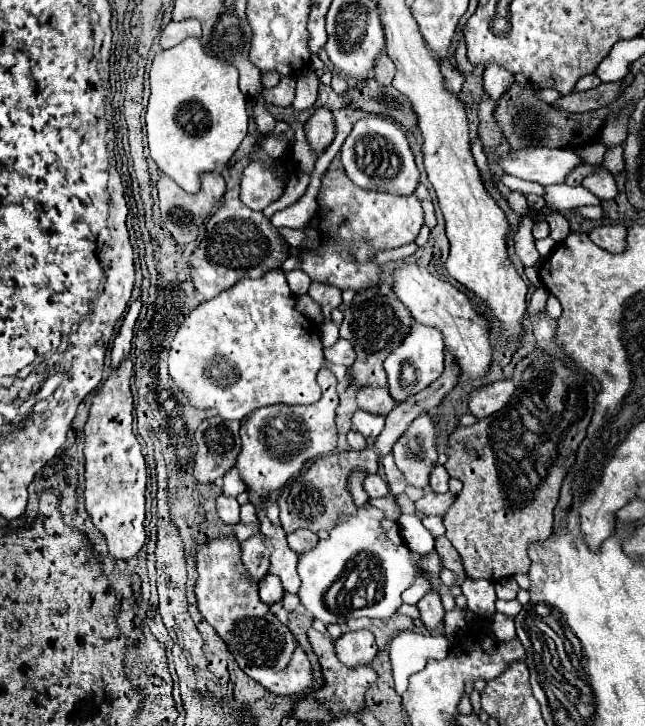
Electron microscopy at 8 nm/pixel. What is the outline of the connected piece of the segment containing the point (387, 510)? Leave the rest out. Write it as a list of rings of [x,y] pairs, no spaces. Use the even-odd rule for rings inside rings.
[[[387,495],[387,497],[379,497],[379,499],[371,499],[369,501],[373,507],[381,509],[385,515],[391,515],[393,519],[397,519],[401,515],[401,507],[397,505],[395,497],[393,495]]]

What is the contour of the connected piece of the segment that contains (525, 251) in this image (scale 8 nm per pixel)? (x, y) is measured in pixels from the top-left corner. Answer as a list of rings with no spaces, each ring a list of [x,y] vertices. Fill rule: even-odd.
[[[521,217],[519,223],[519,231],[515,233],[515,253],[519,255],[519,259],[523,261],[525,267],[539,267],[539,253],[535,249],[535,239],[531,235],[531,227],[533,221],[529,217]]]

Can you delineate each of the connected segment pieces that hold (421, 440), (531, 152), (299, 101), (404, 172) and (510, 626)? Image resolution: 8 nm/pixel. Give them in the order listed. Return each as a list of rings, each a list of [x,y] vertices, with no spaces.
[[[421,413],[393,447],[395,465],[403,471],[407,483],[423,491],[429,491],[429,473],[437,463],[435,437],[437,429],[431,415]]]
[[[519,149],[499,157],[499,167],[519,179],[535,181],[541,185],[565,183],[567,175],[583,165],[583,159],[571,149]]]
[[[309,71],[305,77],[297,77],[297,95],[295,95],[295,101],[293,101],[293,107],[297,111],[313,107],[313,103],[317,99],[319,83],[321,81],[319,81],[315,71]]]
[[[369,113],[359,119],[341,147],[341,163],[355,185],[393,195],[411,195],[419,183],[419,169],[411,153],[409,141],[401,125],[395,121]]]
[[[495,613],[491,619],[489,619],[489,627],[491,631],[495,633],[495,637],[503,639],[503,641],[511,641],[515,639],[515,623],[513,623],[513,617],[509,615],[503,615],[503,613]]]

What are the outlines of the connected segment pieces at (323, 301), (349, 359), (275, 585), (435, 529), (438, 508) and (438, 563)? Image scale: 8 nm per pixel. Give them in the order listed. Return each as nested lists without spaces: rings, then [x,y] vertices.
[[[311,283],[307,295],[321,305],[323,321],[329,321],[331,319],[331,311],[341,305],[341,291],[339,289],[333,289],[333,285],[317,285],[317,283]]]
[[[337,339],[335,345],[323,349],[325,351],[325,359],[333,365],[345,365],[345,367],[351,367],[353,361],[355,361],[355,349],[349,341],[345,339]]]
[[[265,575],[261,581],[259,581],[259,599],[265,603],[265,605],[273,605],[277,601],[283,599],[283,585],[277,577],[273,575]]]
[[[423,517],[423,525],[425,529],[433,535],[433,537],[441,537],[445,533],[445,527],[443,527],[443,521],[439,517]]]
[[[425,493],[421,499],[415,501],[415,507],[417,511],[421,511],[423,515],[439,515],[443,517],[445,511],[451,507],[455,495],[453,493],[443,493],[443,495],[437,495],[437,493]]]
[[[433,551],[433,553],[429,553],[429,555],[425,555],[425,557],[421,559],[421,565],[423,565],[425,571],[439,575],[439,569],[443,567],[443,561],[441,561],[441,557]]]

